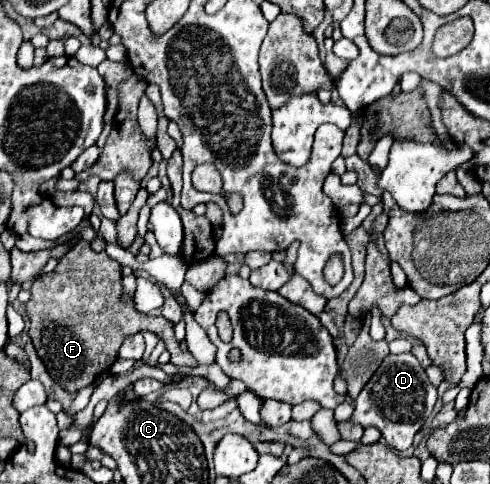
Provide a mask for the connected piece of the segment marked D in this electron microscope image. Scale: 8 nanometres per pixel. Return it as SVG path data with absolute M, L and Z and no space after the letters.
M412 353L388 355L356 397L354 413L348 423L376 427L382 433L388 447L406 451L412 445L412 439L418 433L418 429L428 419L436 399L438 399L436 387L428 381L424 369L420 367L418 359Z

